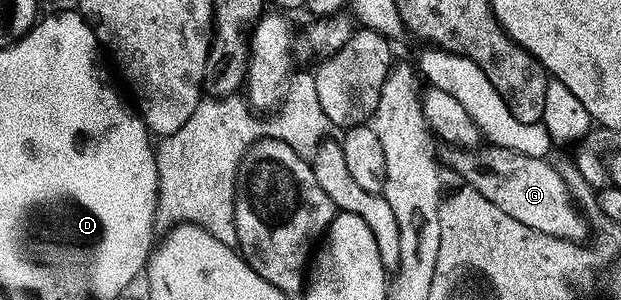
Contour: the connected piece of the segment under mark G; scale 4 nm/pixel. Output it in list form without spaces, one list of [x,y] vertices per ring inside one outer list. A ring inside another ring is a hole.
[[[482,146],[476,150],[465,150],[461,155],[461,164],[457,164],[453,172],[458,177],[462,176],[468,187],[477,190],[504,213],[532,230],[578,242],[584,241],[588,233],[590,235],[590,222],[575,203],[567,203],[568,186],[549,165],[548,159],[528,157],[511,149]]]

